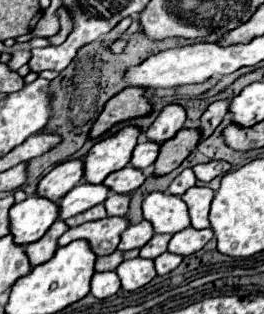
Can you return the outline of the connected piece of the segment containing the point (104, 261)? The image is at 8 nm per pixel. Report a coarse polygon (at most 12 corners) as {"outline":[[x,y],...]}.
{"outline":[[114,250],[96,258],[96,270],[116,270],[122,260],[138,256],[140,250]]}

